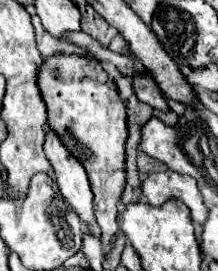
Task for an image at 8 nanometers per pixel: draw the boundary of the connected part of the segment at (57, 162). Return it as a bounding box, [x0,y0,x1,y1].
[44,131,100,239]

